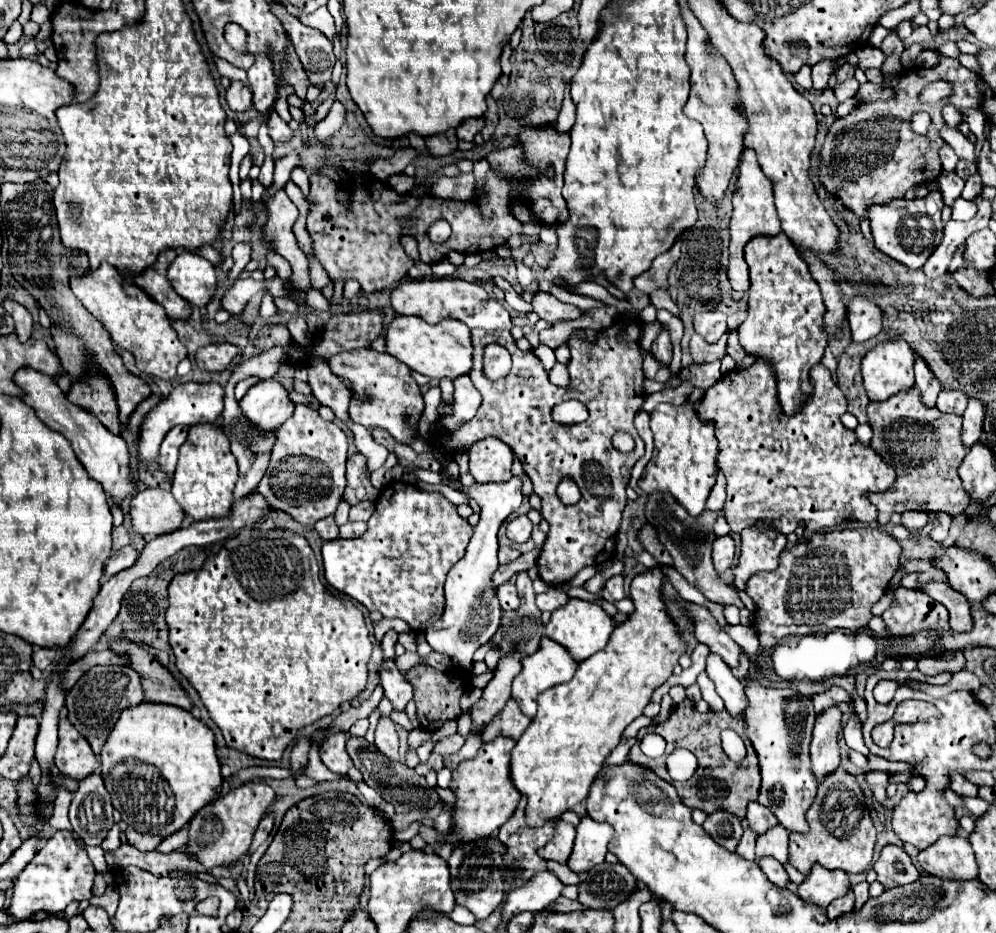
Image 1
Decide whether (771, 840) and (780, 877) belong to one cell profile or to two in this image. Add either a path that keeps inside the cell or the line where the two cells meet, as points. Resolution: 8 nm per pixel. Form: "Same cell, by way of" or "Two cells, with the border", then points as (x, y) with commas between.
Two cells, with the border (757, 858), (773, 857), (774, 859), (776, 859), (776, 861), (779, 861), (784, 866)

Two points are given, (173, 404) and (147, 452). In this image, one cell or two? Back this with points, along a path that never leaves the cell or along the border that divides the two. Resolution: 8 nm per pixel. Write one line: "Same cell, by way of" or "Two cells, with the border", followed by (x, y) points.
Same cell, by way of (156, 426)

